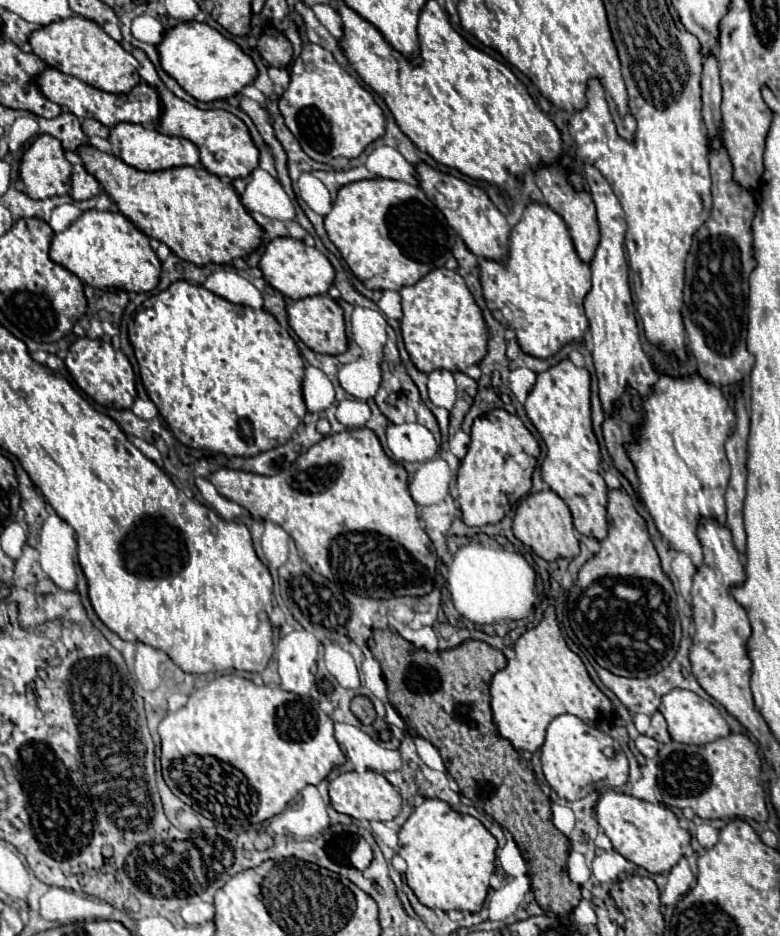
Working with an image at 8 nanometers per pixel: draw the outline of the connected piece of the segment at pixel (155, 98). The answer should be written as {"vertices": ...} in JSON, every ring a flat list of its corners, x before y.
{"vertices":[[47,68,39,78,37,78,37,84,41,86,41,92,53,100,55,104,59,104,61,108,67,108,69,112,73,112,77,118,95,118,99,120,101,124,105,124,107,128,113,128,117,126,119,122,135,122,135,124,153,124,157,126,159,124,159,118,161,118,161,98,159,98,159,92,145,84,145,82,139,82,137,88,135,88,135,94,109,94,109,92,103,92,103,90,97,90,85,82,81,82,79,78,75,76,67,76,55,68]]}

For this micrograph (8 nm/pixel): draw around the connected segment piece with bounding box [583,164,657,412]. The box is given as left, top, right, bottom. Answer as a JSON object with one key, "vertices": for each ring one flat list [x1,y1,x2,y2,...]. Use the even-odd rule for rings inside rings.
{"vertices":[[587,164,583,170,585,170,589,192,597,208,597,224,599,224,599,234,601,234,599,244,589,264,593,286,585,294,583,306,585,306,587,320,589,320,591,336,593,336,591,354,593,354,593,364,595,364,597,382,599,382,599,398,601,398,603,410,607,412,607,408,611,408,615,400,619,400,619,392,623,392,623,388,627,386,633,386,645,400,653,390,657,372,639,342,635,306,633,306,631,290,629,290,629,266,625,262,625,252,623,252,623,236,625,236,623,208,617,196,613,194,609,182,603,178,603,174,595,166]]}

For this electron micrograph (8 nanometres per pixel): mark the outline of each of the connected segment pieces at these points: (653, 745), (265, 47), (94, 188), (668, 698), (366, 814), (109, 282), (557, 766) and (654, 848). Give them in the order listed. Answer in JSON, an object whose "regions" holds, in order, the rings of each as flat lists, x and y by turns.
{"regions":[[[641,734,637,740,635,740,635,746,637,750,645,756,645,758,657,758,657,742,645,734]],[[281,32,263,34,257,40,257,50,263,56,263,60,267,60,269,66,275,66,275,68,287,68,293,58,291,42]],[[83,164,73,166,73,176,71,176,71,196,73,200,89,200,101,192,101,186,93,174,85,170]],[[673,688,671,692,667,692,661,698,661,706,659,712,665,716,667,726,669,726,669,734,673,740,681,742,681,744,709,744,717,738,723,738,729,734,729,724,725,722,725,718,721,716,719,708,713,706,709,700,703,700,701,696,697,696,691,690,683,690,683,688]],[[343,772,339,774,333,782,329,782,329,796,331,796,331,806,347,814,355,820,393,820,401,812,401,796,397,790,387,782,385,776,377,772]],[[87,210,83,212,75,224,71,224,65,232,59,232,53,236,49,256,53,262,61,264,69,272,73,272,81,282,93,286,93,288,123,288,125,292,151,292,159,284,161,274,161,262,153,248,149,246,149,238,135,228,135,224,119,214,119,212,99,212,99,210]],[[571,714,557,716,549,724,547,738,541,748,541,764,551,788,559,798,567,800,577,800,581,792,623,786,629,780,629,762,619,742]],[[615,790,601,794,597,802,597,822,623,858,651,874,667,874,691,844,691,834,679,826,679,818,667,806,651,804]]]}

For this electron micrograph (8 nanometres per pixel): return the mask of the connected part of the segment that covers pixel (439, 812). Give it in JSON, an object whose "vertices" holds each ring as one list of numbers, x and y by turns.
{"vertices":[[425,798,425,802,417,806,413,814,407,818,407,822,401,826,397,854,403,856,403,860,407,862,405,880,421,904,433,910,439,908,479,912,489,892,489,878,495,872,495,850,497,850,495,836,477,818,453,810,447,802,439,798]]}

